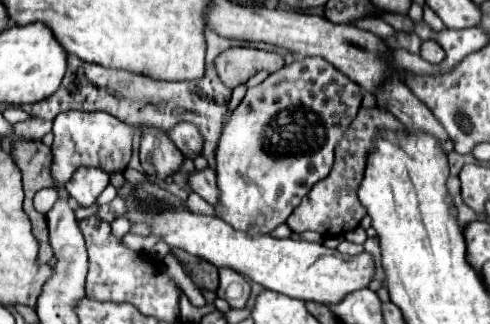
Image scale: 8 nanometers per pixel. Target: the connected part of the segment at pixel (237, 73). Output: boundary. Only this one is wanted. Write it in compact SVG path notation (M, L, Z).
M230 47L216 59L216 69L222 79L222 83L228 83L228 87L238 87L240 83L246 83L252 75L258 71L278 71L284 67L284 59L278 53L258 51L250 47Z

